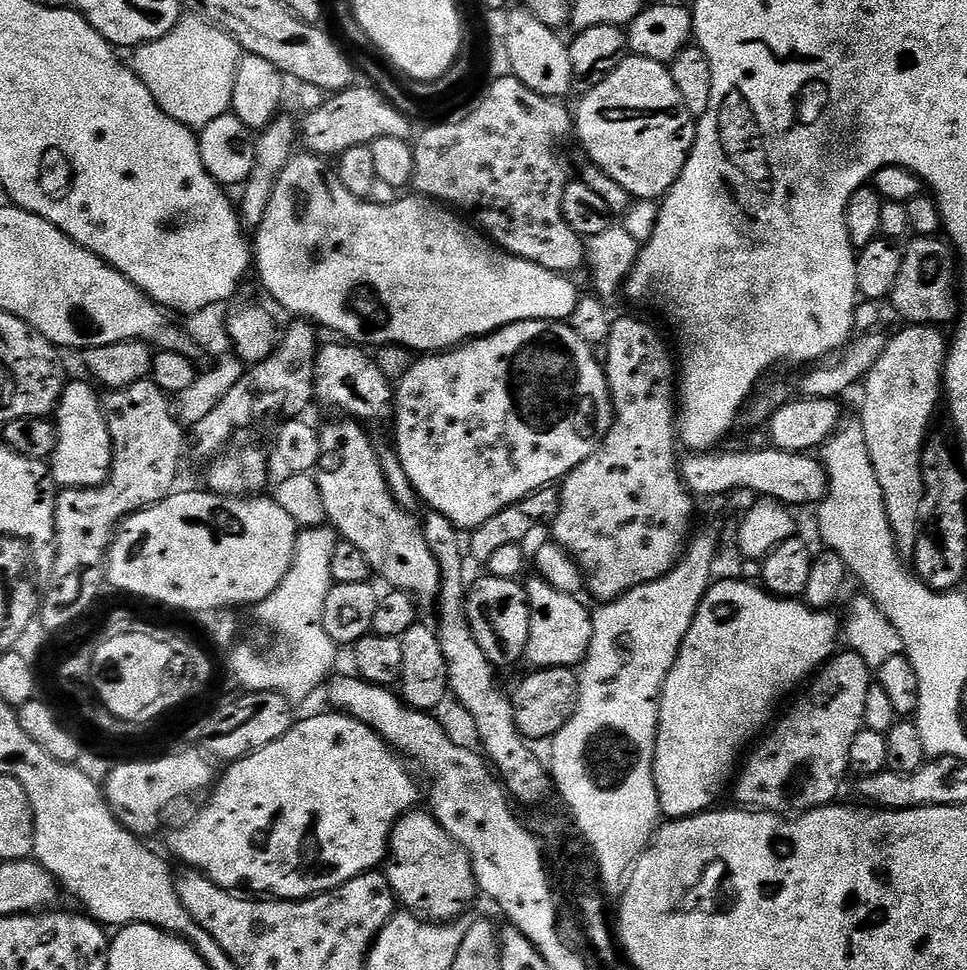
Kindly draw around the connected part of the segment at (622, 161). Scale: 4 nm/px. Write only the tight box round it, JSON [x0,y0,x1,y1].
[574,54,697,201]

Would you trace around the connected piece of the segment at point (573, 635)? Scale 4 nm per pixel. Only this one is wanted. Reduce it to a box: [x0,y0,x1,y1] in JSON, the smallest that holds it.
[524,575,592,670]

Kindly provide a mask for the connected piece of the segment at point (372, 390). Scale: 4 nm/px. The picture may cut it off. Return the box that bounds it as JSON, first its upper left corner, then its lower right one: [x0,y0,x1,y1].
[316,342,394,422]

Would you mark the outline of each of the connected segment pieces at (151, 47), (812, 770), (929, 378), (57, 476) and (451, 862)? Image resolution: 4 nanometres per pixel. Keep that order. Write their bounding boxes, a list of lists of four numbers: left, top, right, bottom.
[[134,15,242,130],[734,652,874,814],[858,324,950,562],[50,380,112,489],[386,811,478,922]]

